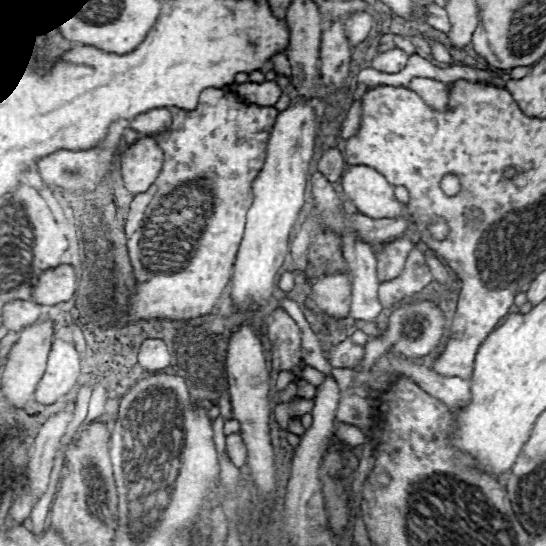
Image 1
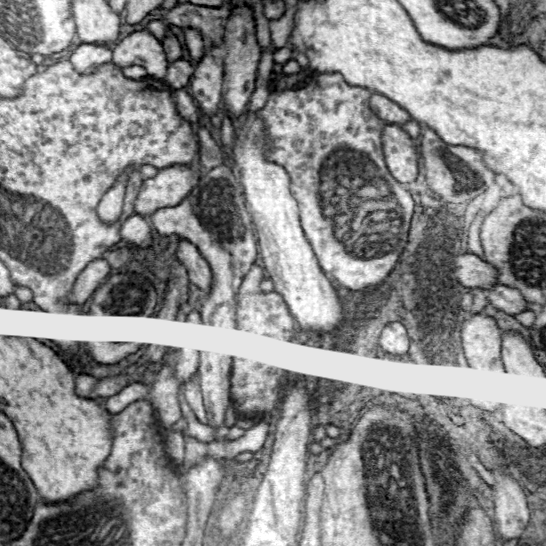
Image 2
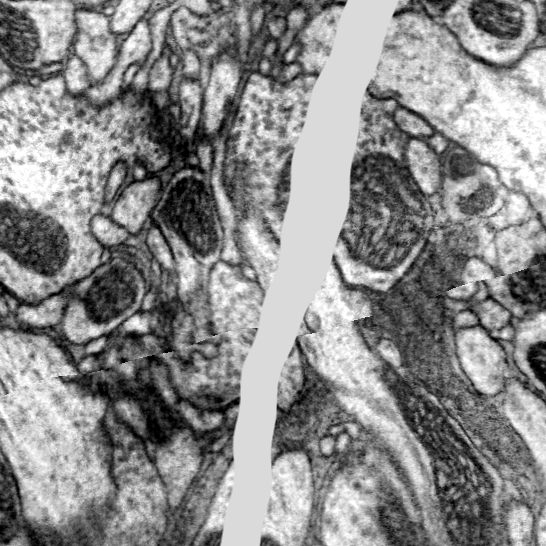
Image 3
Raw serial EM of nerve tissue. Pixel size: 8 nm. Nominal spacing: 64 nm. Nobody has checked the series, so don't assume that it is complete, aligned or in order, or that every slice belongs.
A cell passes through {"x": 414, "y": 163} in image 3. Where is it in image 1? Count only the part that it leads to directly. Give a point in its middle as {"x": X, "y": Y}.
{"x": 142, "y": 163}

